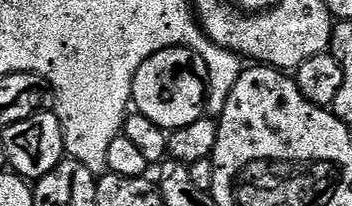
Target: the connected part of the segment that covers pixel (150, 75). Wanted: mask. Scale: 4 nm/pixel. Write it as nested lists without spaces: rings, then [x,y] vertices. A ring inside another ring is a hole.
[[[185,46],[165,48],[149,56],[149,60],[145,60],[141,68],[137,68],[131,89],[134,109],[149,116],[149,120],[153,120],[153,124],[157,124],[162,130],[170,132],[185,128],[185,124],[193,124],[193,120],[204,117],[207,81],[207,65],[199,54],[194,54]]]

